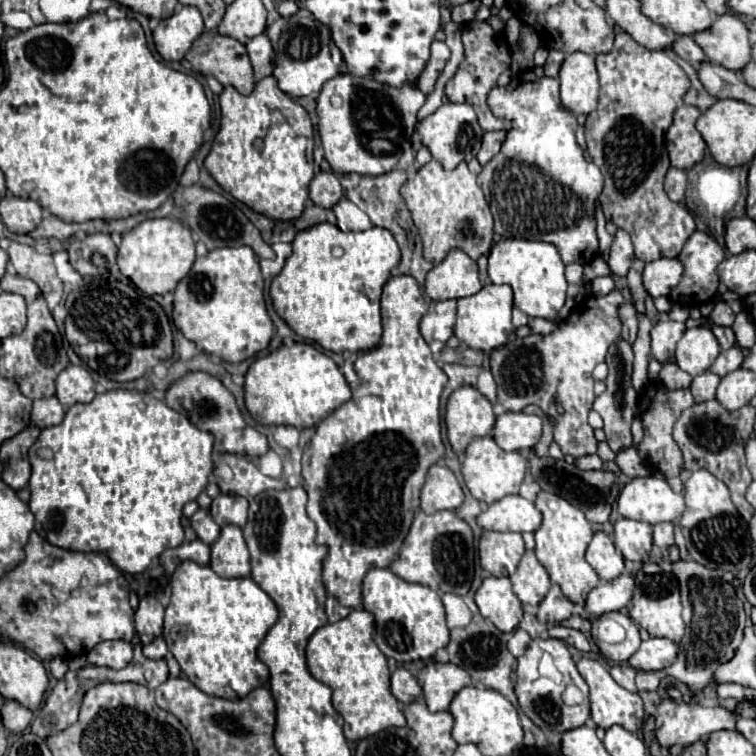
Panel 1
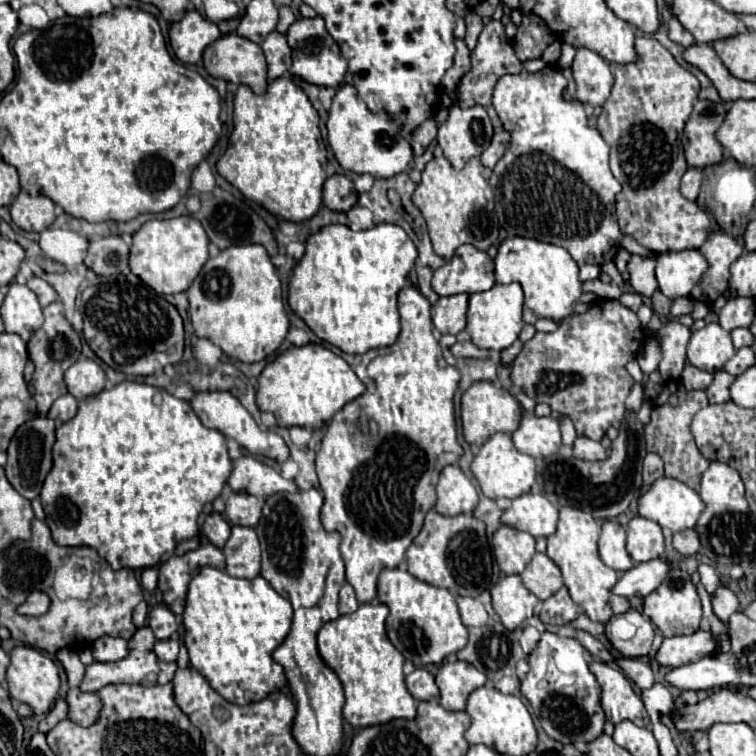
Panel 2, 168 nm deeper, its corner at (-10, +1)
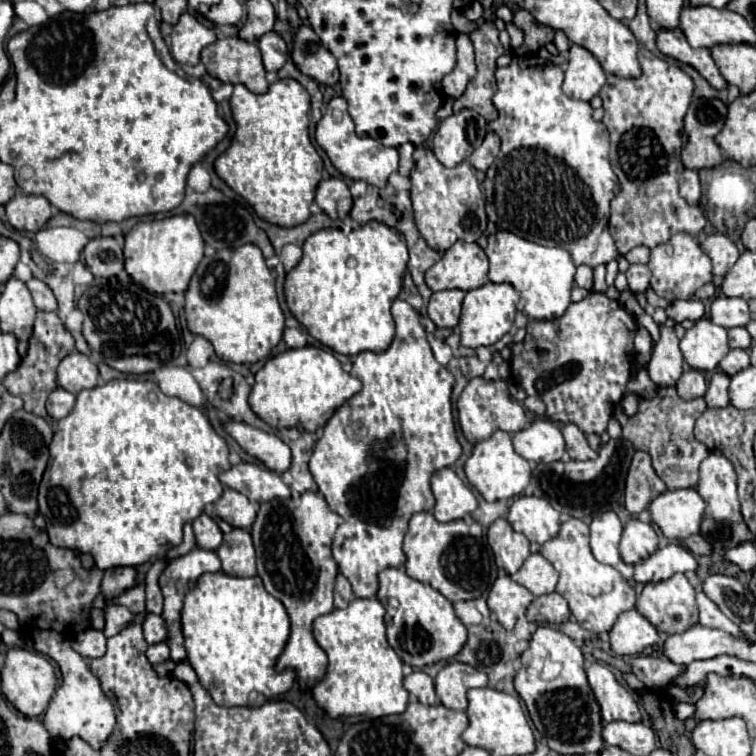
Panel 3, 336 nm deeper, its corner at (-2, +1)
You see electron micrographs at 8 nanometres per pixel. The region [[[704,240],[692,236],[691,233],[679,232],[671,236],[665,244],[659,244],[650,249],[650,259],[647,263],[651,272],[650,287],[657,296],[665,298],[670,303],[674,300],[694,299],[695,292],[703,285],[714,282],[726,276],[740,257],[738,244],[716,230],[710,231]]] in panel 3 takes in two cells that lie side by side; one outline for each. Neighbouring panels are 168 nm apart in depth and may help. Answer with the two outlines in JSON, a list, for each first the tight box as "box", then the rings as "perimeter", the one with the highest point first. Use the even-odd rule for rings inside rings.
[{"box":[700,230,740,279],"perimeter":[[[716,230],[710,232],[712,234],[709,234],[705,240],[704,236],[701,238],[700,245],[703,252],[706,252],[711,259],[712,275],[715,279],[721,279],[740,257],[739,245],[732,242],[726,234]]]},{"box":[647,232,714,303],"perimeter":[[[679,232],[671,236],[665,244],[650,249],[650,259],[647,263],[651,272],[650,287],[657,296],[670,303],[674,300],[690,300],[695,298],[695,292],[703,285],[714,282],[711,259],[701,249],[700,241],[701,238],[692,236],[691,233]]]}]

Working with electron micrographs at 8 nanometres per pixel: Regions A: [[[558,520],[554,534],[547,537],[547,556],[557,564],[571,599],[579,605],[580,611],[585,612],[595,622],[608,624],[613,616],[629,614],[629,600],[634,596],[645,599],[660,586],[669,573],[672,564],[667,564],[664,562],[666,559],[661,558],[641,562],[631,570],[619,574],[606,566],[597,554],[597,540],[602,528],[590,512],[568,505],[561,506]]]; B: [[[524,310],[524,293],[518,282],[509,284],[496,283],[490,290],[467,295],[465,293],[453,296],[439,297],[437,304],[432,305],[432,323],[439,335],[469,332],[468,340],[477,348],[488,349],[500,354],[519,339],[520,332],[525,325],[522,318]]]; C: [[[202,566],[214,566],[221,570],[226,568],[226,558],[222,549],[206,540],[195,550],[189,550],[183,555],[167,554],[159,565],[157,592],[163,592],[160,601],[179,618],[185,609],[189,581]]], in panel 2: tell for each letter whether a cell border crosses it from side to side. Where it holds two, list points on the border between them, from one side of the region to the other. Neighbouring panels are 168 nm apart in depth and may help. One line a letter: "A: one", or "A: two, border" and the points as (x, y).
A: two, border (619, 574), (617, 581), (610, 590), (628, 600)
B: two, border (469, 295), (465, 314), (465, 331)
C: one

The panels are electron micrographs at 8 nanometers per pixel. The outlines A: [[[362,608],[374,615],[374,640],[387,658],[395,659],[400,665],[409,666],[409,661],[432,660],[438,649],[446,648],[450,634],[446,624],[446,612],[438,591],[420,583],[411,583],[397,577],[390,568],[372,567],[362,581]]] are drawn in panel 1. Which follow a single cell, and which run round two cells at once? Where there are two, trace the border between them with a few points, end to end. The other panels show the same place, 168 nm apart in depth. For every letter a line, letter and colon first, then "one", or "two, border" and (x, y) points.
A: one

